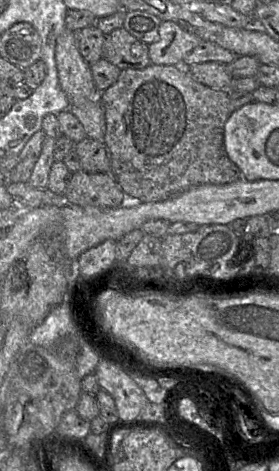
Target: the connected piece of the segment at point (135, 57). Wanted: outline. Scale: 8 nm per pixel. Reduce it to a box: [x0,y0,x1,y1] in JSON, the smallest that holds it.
[102,27,151,70]

